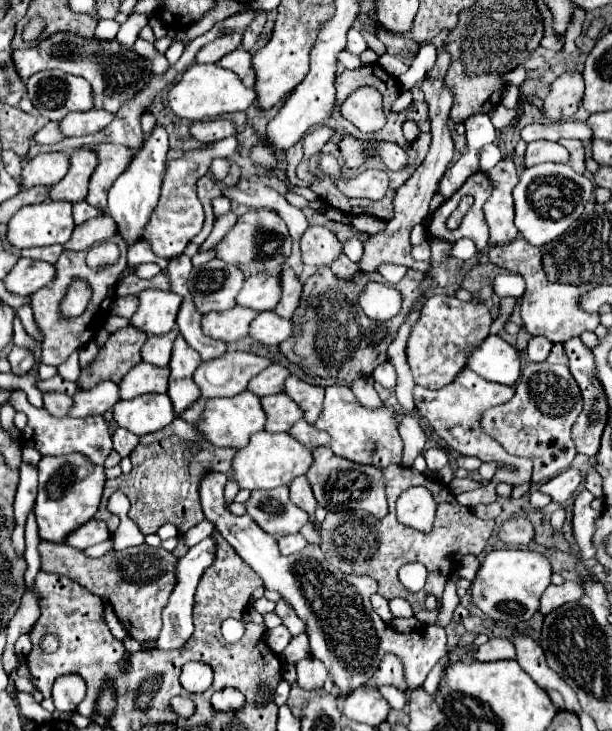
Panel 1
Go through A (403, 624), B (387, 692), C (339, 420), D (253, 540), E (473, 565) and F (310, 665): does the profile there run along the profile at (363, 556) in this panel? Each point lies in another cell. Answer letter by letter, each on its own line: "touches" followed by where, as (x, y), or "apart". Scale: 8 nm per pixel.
A: touches (417, 620)
B: apart
C: touches (391, 464)
D: touches (348, 573)
E: touches (464, 557)
F: apart

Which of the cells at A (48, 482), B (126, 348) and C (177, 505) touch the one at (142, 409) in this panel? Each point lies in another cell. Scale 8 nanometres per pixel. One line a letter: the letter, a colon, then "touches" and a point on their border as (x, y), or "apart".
A: apart
B: apart
C: touches (159, 429)

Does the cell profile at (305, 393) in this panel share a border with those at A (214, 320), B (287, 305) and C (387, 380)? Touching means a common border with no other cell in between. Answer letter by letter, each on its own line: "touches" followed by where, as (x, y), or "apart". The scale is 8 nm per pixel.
A: apart
B: apart
C: apart

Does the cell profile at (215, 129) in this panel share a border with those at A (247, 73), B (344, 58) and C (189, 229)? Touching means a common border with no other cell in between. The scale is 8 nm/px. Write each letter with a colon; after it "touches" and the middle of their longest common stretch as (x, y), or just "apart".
A: apart
B: apart
C: touches (220, 139)

